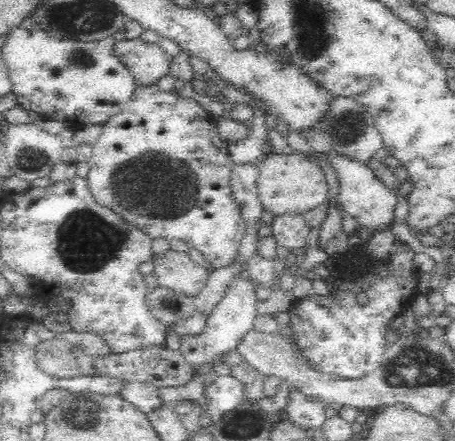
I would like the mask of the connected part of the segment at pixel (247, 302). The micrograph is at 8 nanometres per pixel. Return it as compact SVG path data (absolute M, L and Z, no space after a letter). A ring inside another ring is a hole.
M252 282L235 283L225 299L221 300L217 308L209 315L203 332L197 336L183 337L180 340L179 351L195 372L203 366L210 369L217 364L215 360L221 360L223 356L227 356L233 350L237 351L243 337L254 328L254 318L257 316L257 300L252 284Z

